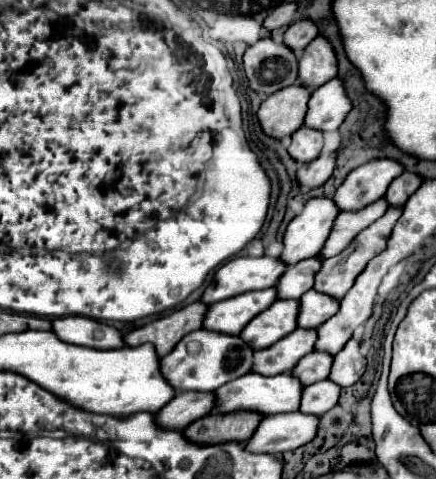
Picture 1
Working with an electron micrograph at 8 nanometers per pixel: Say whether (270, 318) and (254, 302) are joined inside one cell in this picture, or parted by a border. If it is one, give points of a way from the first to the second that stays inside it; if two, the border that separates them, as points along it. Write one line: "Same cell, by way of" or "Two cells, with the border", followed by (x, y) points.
Two cells, with the border (239, 336), (239, 333), (259, 313), (274, 305), (275, 301), (279, 299)

